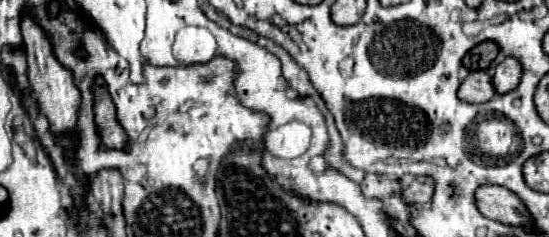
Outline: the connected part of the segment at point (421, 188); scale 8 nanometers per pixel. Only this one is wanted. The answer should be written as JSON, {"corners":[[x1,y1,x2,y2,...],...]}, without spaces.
{"corners":[[418,176,408,188,404,188,402,198,408,204,426,204,430,202,432,194,434,194,434,180,430,176]]}

